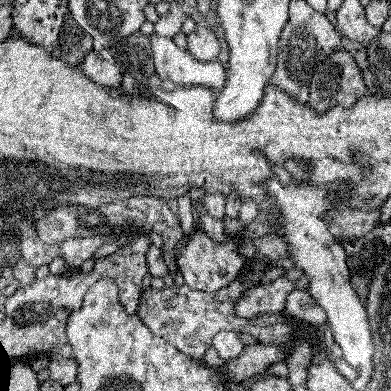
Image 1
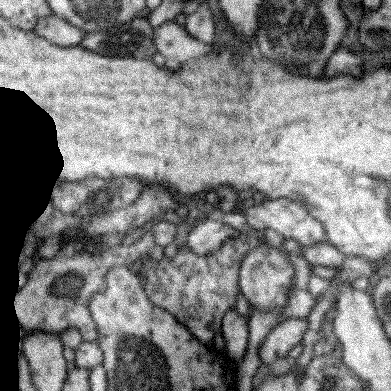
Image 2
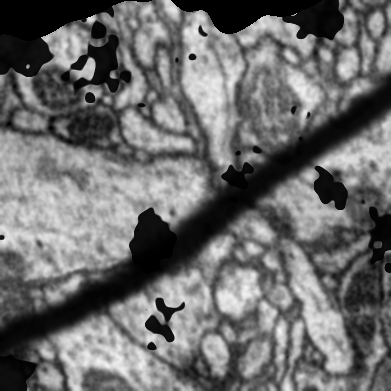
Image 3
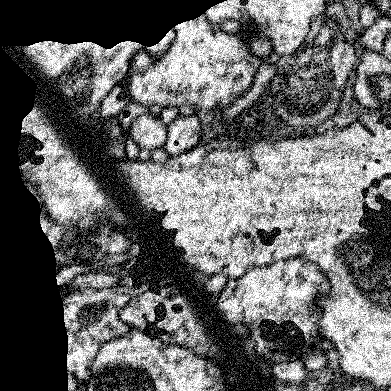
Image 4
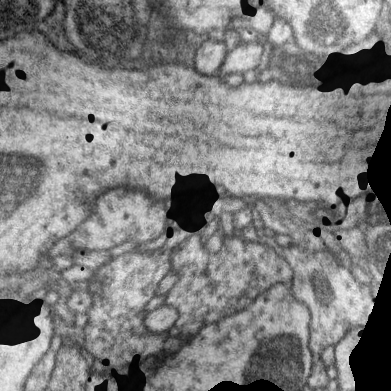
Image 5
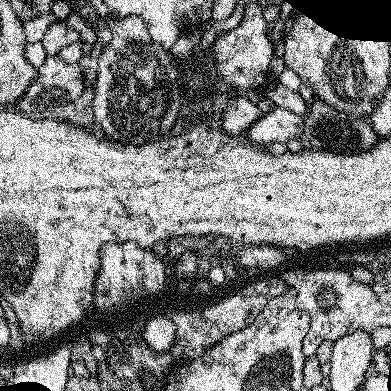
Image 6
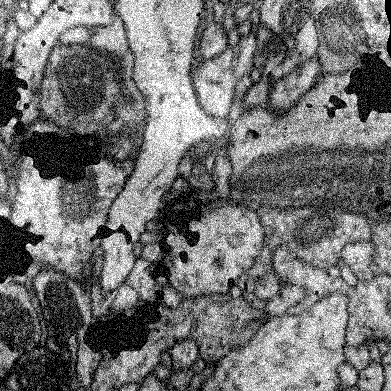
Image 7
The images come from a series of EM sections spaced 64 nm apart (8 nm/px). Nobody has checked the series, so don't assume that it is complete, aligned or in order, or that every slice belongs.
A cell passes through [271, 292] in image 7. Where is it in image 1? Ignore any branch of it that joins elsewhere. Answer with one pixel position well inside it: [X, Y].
[157, 266]

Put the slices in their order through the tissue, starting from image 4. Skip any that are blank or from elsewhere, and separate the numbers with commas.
4, 5, 6, 2, 3, 1, 7

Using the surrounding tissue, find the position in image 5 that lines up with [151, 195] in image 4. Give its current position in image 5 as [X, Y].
[240, 114]

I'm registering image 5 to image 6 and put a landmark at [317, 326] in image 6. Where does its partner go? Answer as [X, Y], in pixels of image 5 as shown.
[320, 326]

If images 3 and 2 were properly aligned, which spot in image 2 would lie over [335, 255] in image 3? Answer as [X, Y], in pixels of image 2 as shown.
[373, 258]

